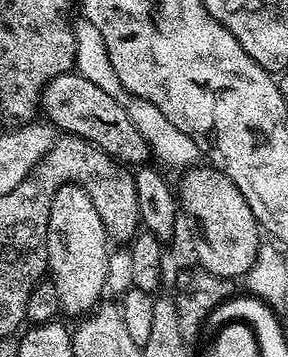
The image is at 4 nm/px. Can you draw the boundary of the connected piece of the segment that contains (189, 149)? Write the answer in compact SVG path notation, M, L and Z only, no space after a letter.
M81 19L74 24L73 34L77 44L76 72L81 73L83 79L91 79L91 83L95 83L95 87L107 91L107 95L111 95L111 99L115 99L123 106L127 111L127 119L131 119L131 123L135 123L135 131L139 131L139 135L143 135L152 156L154 158L157 156L162 161L162 163L160 162L162 166L196 166L198 164L197 157L200 158L202 152L195 143L195 139L191 139L189 133L179 131L179 127L175 127L175 123L171 123L171 119L167 119L167 115L163 115L163 111L159 111L159 107L155 107L155 103L151 103L142 97L136 97L134 93L125 90L123 83L119 83L119 75L115 75L115 67L111 67L111 59L107 55L107 43L103 39L99 27Z

